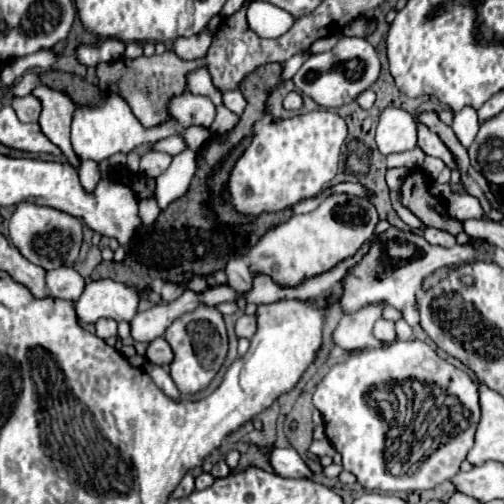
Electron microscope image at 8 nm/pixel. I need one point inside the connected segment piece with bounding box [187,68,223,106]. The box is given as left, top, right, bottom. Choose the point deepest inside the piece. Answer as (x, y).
(199, 82)

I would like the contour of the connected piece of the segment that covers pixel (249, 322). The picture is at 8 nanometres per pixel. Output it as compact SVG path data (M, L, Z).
M241 316L237 320L237 326L235 326L235 332L237 336L245 336L245 338L253 338L257 330L257 322L255 322L255 316Z

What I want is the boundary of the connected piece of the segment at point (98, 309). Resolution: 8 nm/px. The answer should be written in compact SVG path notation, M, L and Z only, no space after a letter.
M115 280L89 282L83 296L75 302L77 318L81 322L97 322L99 318L129 322L137 312L141 296L149 290L153 288L149 286L147 290L139 290Z

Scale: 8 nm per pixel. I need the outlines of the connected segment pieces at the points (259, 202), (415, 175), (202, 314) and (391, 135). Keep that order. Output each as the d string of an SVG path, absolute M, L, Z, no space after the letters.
M315 110L305 112L291 118L275 118L275 120L257 120L251 128L251 144L235 162L229 180L229 202L239 214L259 216L263 212L279 212L285 208L293 208L293 204L317 196L337 174L339 150L347 138L347 124L345 120L329 110Z
M411 170L401 184L401 204L419 216L427 226L435 226L457 236L463 230L463 222L447 214L443 196L429 194L431 184L431 176L427 176L423 170Z
M199 304L193 312L187 312L181 318L177 318L167 328L165 340L175 350L175 362L171 364L171 378L177 384L179 392L183 394L195 394L207 388L227 356L227 330L223 314L215 306Z
M401 108L383 110L383 114L379 118L375 140L377 140L377 148L383 156L413 150L417 146L413 114L401 110Z

